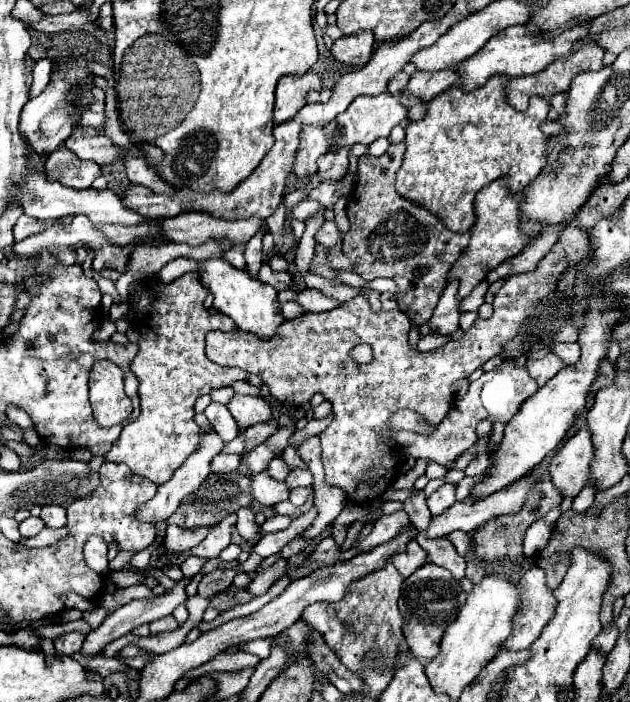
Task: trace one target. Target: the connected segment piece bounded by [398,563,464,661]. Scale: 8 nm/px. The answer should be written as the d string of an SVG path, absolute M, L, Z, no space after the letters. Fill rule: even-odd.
M434 563L422 565L416 573L412 573L408 579L404 579L398 607L400 607L400 613L404 617L404 625L402 625L404 641L406 641L408 649L410 649L410 653L414 653L416 659L430 661L430 659L434 659L438 655L438 649L440 649L438 645L440 645L442 633L444 633L444 629L448 625L448 617L452 613L456 613L464 605L462 599L458 599L458 593L460 593L460 585L454 581L454 577L450 577L450 573L446 573L446 569L442 569L442 567L434 565ZM430 593L438 595L438 601L442 601L442 607L444 607L442 613L436 613L436 615L426 613L426 601L430 601L428 599Z

